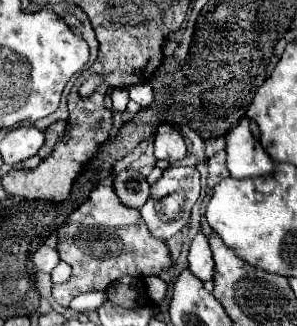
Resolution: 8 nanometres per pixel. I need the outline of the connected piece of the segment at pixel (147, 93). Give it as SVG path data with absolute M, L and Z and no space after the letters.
M150 83L130 85L130 87L128 87L128 95L130 95L130 99L132 99L134 103L138 103L138 105L140 105L140 107L144 107L144 109L146 109L146 107L152 103L152 99L154 99Z

